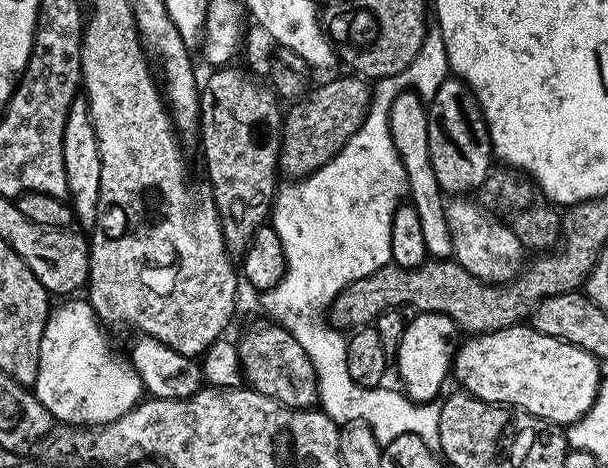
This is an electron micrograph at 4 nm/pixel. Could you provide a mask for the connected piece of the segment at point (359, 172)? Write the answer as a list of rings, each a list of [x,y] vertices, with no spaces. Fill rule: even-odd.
[[[431,29],[424,36],[424,44],[420,52],[416,52],[416,60],[408,64],[403,74],[394,74],[390,78],[379,78],[373,83],[370,95],[370,115],[360,124],[360,128],[340,148],[340,152],[328,164],[324,164],[316,172],[307,174],[305,178],[291,181],[277,191],[272,203],[272,225],[276,236],[280,236],[280,244],[284,246],[286,271],[284,276],[270,290],[261,291],[262,306],[271,323],[285,328],[292,336],[296,336],[296,344],[308,352],[308,360],[312,360],[312,368],[318,377],[318,406],[326,415],[339,424],[363,422],[372,428],[379,445],[386,445],[400,435],[416,435],[438,449],[440,428],[440,405],[433,402],[414,402],[406,397],[401,389],[364,388],[348,376],[346,363],[346,342],[330,342],[335,331],[328,323],[330,305],[336,300],[338,293],[348,284],[376,272],[380,268],[391,265],[392,258],[392,224],[395,210],[398,209],[407,193],[406,173],[404,164],[396,152],[396,144],[392,144],[390,131],[390,109],[398,94],[413,89],[424,100],[433,98],[436,88],[450,74],[448,52],[444,48],[444,36]]]

